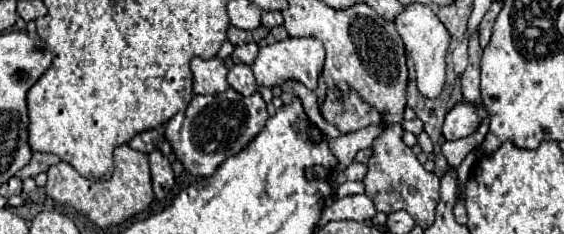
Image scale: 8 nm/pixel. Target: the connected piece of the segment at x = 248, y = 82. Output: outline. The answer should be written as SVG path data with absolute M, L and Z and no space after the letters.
M237 63L227 73L227 83L241 95L253 95L257 91L257 83L253 77L253 71L245 63Z

